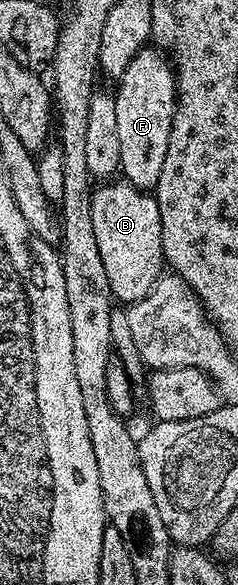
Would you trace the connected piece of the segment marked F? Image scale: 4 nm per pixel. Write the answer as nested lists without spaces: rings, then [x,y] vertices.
[[[148,45],[129,61],[129,69],[117,80],[113,94],[117,105],[117,133],[121,140],[122,178],[139,190],[150,192],[161,177],[165,149],[175,112],[175,68],[164,52]]]

